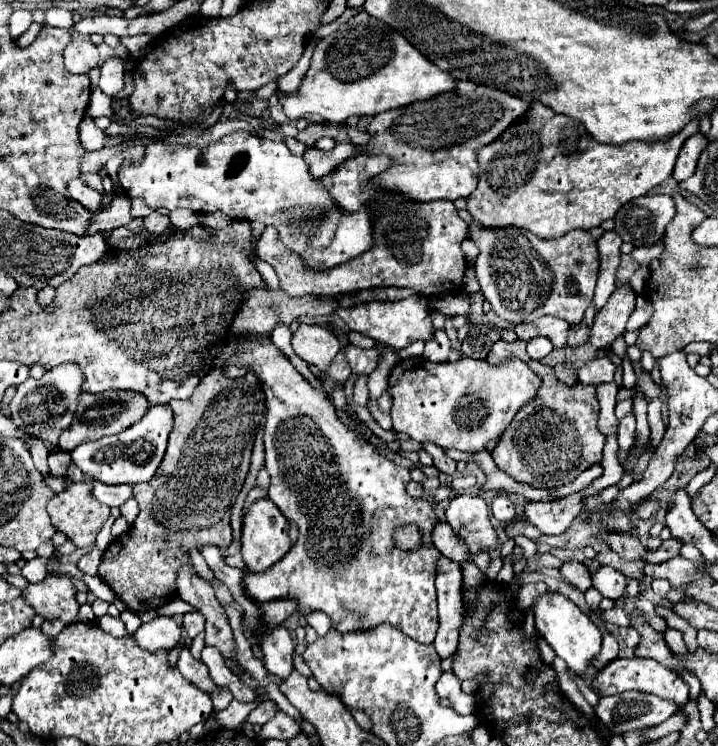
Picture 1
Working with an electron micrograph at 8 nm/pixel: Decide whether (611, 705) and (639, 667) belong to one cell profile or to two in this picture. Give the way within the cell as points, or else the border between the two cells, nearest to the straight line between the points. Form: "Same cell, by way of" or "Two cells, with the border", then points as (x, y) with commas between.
Two cells, with the border (600, 697), (614, 696), (629, 690), (636, 690), (637, 692), (657, 695), (662, 699), (672, 699), (679, 708)

